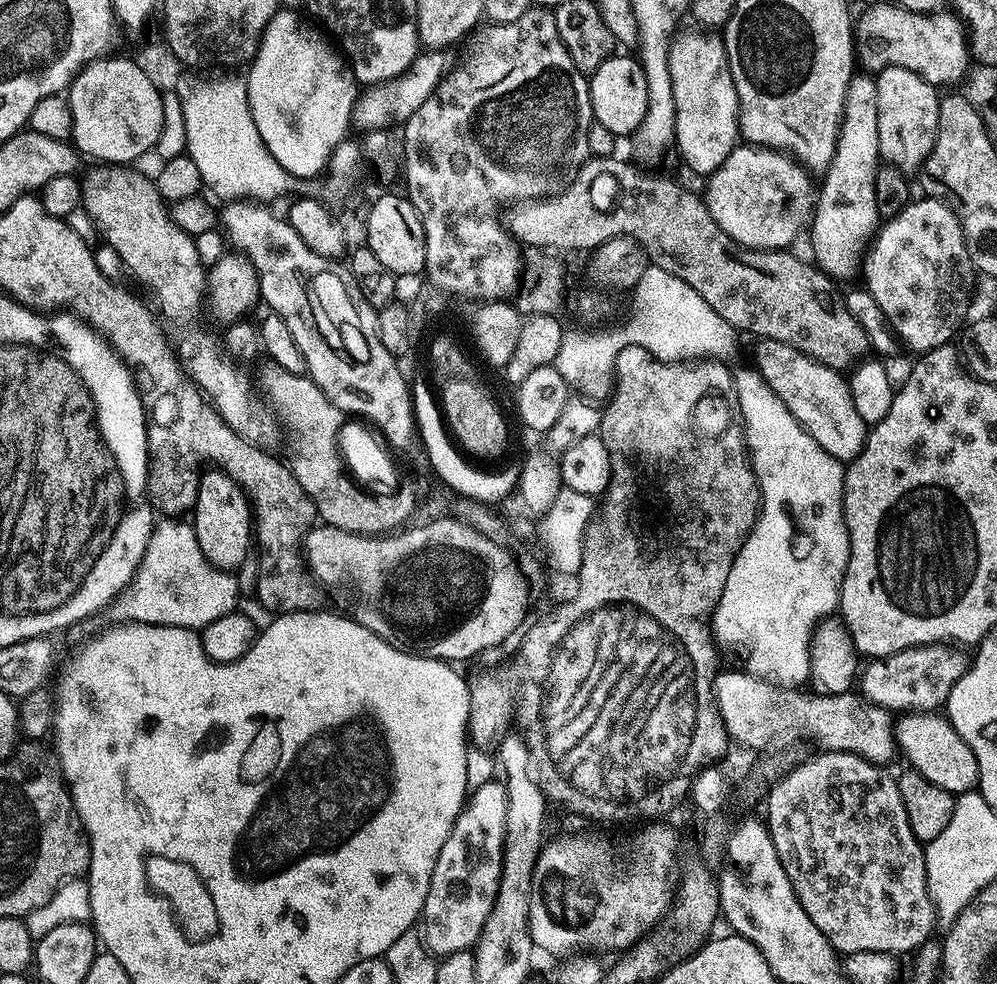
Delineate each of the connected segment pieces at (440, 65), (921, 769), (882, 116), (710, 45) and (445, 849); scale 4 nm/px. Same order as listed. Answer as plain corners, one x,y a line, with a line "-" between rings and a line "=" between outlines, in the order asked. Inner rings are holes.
433,49
421,53
417,57
414,70
404,73
399,79
389,81
382,88
370,88
363,91
356,99
352,111
353,123
364,127
364,130
381,131
388,125
402,124
409,116
422,106
423,102
430,100
436,93
445,76
452,73
456,66
453,49
-
366,92
366,93
364,93
=
912,710
903,713
893,727
893,739
899,751
910,762
909,767
927,781
951,793
960,795
973,791
979,783
977,759
970,746
966,745
961,735
954,730
945,715
=
886,66
875,73
878,86
878,146
881,157
906,174
919,169
934,146
938,134
938,106
941,93
937,85
923,80
914,70
=
716,34
688,36
685,40
677,39
668,54
670,62
670,82
674,86
674,106
676,107
675,147
680,147
680,156
688,163
692,172
701,178
707,178
716,172
726,158
738,147
740,135
740,103
730,74
730,62
724,49
724,41
=
492,779
486,782
485,785
479,786
477,789
471,790
467,797
466,803
460,809
458,818
454,822
454,826
450,830
450,834
446,838
446,842
442,846
442,854
438,854
438,862
434,862
434,874
430,878
430,890
426,894
426,902
424,903
424,910
422,913
422,939
424,947
436,958
443,958
454,954
455,952
466,952
475,949
476,945
480,943
480,937
484,935
484,929
488,926
488,919
492,913
492,907
496,905
496,895
500,893
500,875
504,869
504,840
508,835
506,828
506,790
503,783
499,779

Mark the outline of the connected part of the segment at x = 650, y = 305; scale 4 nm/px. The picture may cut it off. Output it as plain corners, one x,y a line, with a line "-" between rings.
650,266
642,274
640,287
640,320
632,328
632,336
651,356
673,362
691,362
705,358
728,358
736,342
737,333
686,282
666,274
666,270

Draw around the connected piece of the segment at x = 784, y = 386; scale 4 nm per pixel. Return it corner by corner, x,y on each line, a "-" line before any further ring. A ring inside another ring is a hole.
757,339
755,371
786,402
786,410
835,460
851,462
864,448
870,428
854,408
848,380
837,369
826,366
786,342
-
842,376
842,377
840,377

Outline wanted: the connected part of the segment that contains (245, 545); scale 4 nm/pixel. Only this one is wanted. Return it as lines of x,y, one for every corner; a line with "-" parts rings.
210,471
201,475
196,491
194,527
198,546
202,546
202,554
212,563
213,568
236,570
254,544
254,514
244,488
226,473

